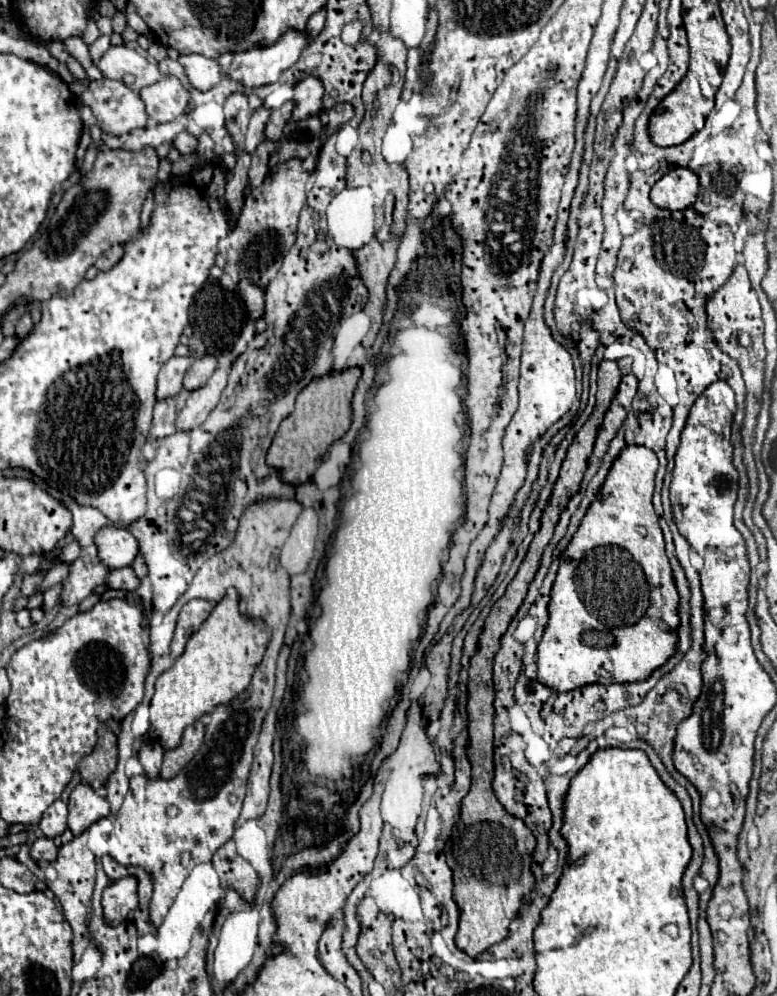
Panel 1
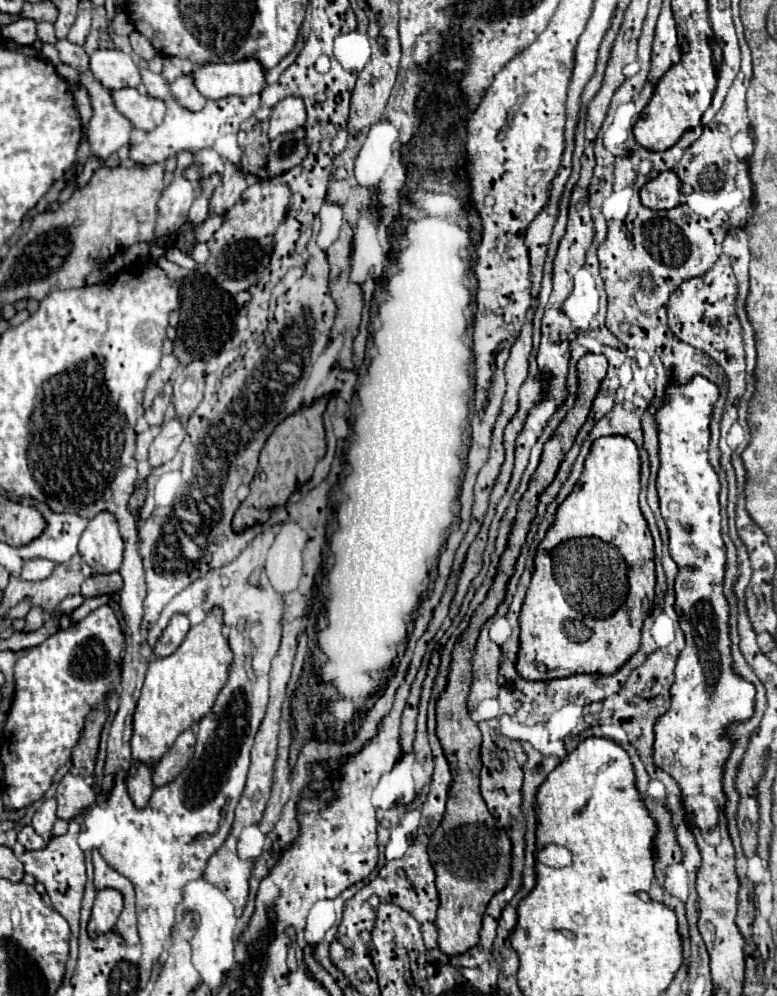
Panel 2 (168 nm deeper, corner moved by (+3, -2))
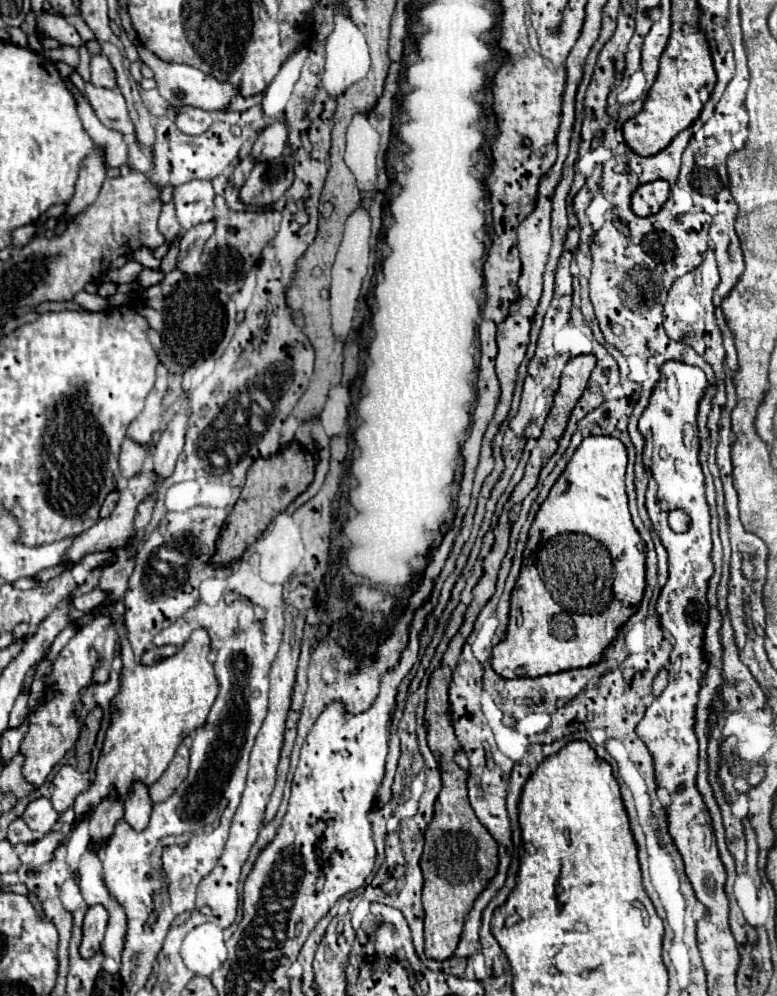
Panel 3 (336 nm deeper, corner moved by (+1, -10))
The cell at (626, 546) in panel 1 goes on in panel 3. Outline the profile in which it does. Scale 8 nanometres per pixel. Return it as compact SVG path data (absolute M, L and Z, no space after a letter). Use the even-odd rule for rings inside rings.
M590 435L584 437L564 473L540 505L524 549L522 569L510 593L510 617L504 639L494 645L490 665L506 677L540 677L546 673L588 667L600 661L602 651L632 613L636 613L646 585L646 545L632 525L624 489L628 457L620 439Z

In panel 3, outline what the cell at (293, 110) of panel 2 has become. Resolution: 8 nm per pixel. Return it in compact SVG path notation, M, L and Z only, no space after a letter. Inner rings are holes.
M276 121L270 127L266 127L264 131L258 133L250 157L254 163L260 161L272 161L276 157L282 155L284 147L286 147L286 139L288 139L288 129L284 121Z

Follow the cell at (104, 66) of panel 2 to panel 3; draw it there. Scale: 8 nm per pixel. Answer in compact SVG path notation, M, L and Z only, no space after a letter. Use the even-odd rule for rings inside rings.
M92 55L90 59L90 71L92 71L92 85L114 89L116 87L116 75L110 65L110 61L104 55Z

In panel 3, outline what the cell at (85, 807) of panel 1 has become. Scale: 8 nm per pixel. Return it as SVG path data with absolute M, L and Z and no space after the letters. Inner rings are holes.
M62 765L50 783L52 807L58 813L64 813L68 807L72 807L76 795L88 789L88 785L88 779L84 779L80 771L76 771L72 765Z

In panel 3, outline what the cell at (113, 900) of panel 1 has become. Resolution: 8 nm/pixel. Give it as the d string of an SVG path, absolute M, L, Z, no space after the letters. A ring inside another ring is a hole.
M102 905L88 907L82 923L82 943L78 947L82 959L90 959L92 955L96 955L96 951L100 951L106 923L108 923L108 913Z

